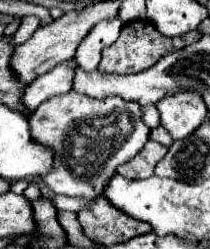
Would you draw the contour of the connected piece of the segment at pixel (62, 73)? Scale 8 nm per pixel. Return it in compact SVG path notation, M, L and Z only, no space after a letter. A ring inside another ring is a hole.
M67 60L59 66L55 66L51 72L39 76L35 82L31 82L21 98L21 104L25 106L25 112L33 114L41 102L65 94L71 90L71 80L73 80L73 68L75 60Z

